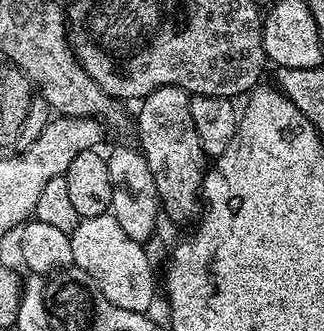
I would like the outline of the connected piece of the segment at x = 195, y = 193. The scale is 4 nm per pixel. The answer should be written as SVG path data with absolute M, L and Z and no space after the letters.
M160 86L143 99L141 111L137 114L141 155L147 160L147 168L151 168L160 209L164 217L166 214L173 222L192 223L198 217L202 201L201 184L207 169L207 159L199 144L199 135L195 133L195 124L191 121L190 97L186 90L177 86Z

